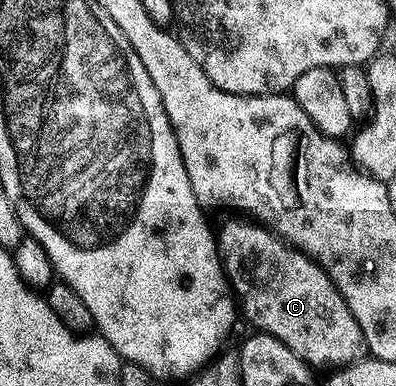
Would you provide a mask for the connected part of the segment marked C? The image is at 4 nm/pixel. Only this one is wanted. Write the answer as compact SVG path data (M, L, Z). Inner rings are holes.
M243 218L225 220L223 228L217 231L223 273L241 308L242 318L244 315L256 332L277 337L281 345L293 349L293 353L312 368L346 368L348 364L343 359L315 359L311 363L315 351L307 351L307 347L311 347L311 323L323 323L327 335L331 335L331 323L335 323L335 327L351 323L351 331L359 328L333 281L309 256L280 239L274 231L250 218Z

